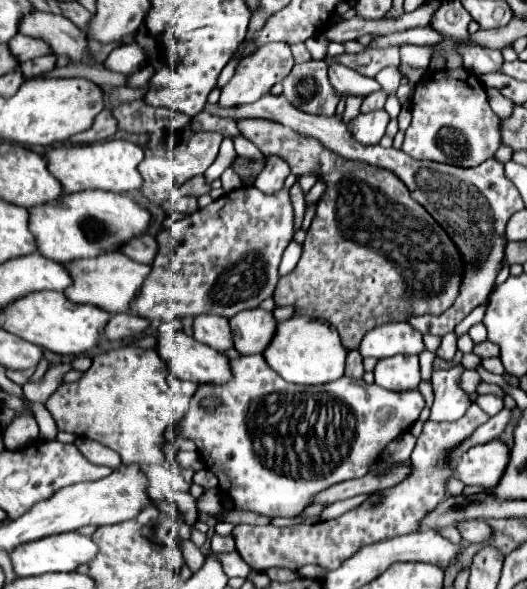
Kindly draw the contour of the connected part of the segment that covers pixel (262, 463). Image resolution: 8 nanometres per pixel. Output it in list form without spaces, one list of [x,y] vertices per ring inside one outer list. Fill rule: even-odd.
[[[246,355],[234,359],[230,365],[234,373],[232,381],[226,385],[198,387],[196,395],[190,399],[188,413],[178,423],[178,433],[196,443],[198,455],[202,455],[206,467],[218,477],[220,489],[234,499],[236,509],[248,509],[268,517],[294,517],[308,507],[314,493],[346,479],[364,477],[370,461],[378,457],[382,447],[406,433],[424,409],[424,399],[418,389],[394,393],[376,383],[368,385],[364,379],[350,377],[342,377],[330,385],[294,385],[282,381],[262,355]],[[206,397],[220,399],[220,405],[214,409],[202,407]]]

